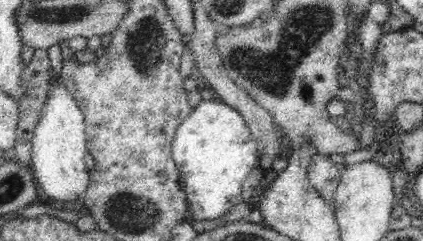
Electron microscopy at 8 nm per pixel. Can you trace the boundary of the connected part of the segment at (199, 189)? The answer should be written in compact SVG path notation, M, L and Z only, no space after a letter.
M203 100L191 110L188 117L177 127L175 137L171 145L172 158L180 171L180 177L186 199L188 210L192 212L195 221L212 221L218 217L224 217L234 205L243 201L243 183L249 173L257 168L259 152L251 131L248 129L244 118L228 104L215 100Z

